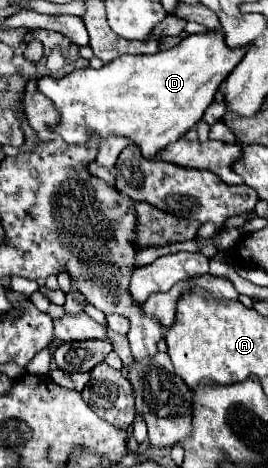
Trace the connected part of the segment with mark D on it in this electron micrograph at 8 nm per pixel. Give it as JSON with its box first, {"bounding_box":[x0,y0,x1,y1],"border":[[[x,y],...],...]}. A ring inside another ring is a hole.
{"bounding_box":[37,32,243,160],"border":[[[223,32],[191,34],[175,48],[149,56],[117,56],[99,70],[73,70],[61,80],[45,76],[37,86],[59,112],[59,122],[49,130],[63,136],[65,142],[87,144],[91,138],[125,136],[151,160],[201,120],[217,88],[243,54],[243,48],[231,50],[225,46]]]}

